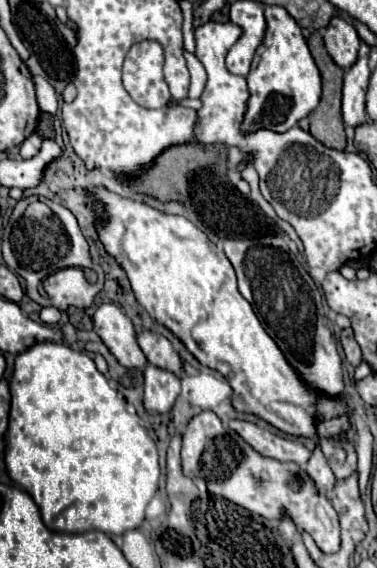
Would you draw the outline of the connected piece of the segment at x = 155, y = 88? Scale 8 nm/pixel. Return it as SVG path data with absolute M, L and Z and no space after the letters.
M152 40L132 46L124 60L124 88L140 106L158 109L168 102L168 86L162 76L164 54Z

